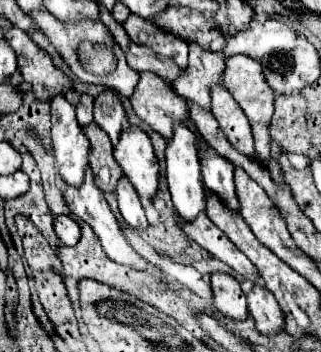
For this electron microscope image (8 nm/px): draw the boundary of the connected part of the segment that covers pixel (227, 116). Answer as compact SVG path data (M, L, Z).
M214 89L212 93L212 115L216 117L228 143L242 155L254 159L254 137L252 125L244 115L242 107L230 97L226 89Z

